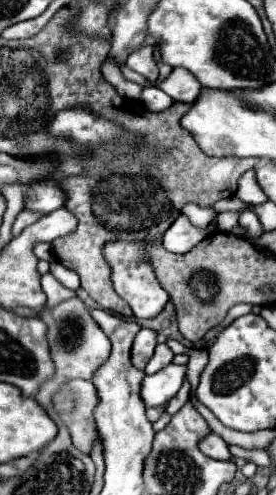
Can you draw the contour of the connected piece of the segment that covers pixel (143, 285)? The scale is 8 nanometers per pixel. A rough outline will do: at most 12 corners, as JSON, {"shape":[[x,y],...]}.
{"shape":[[142,241],[105,243],[115,293],[139,319],[157,317],[169,293]]}

